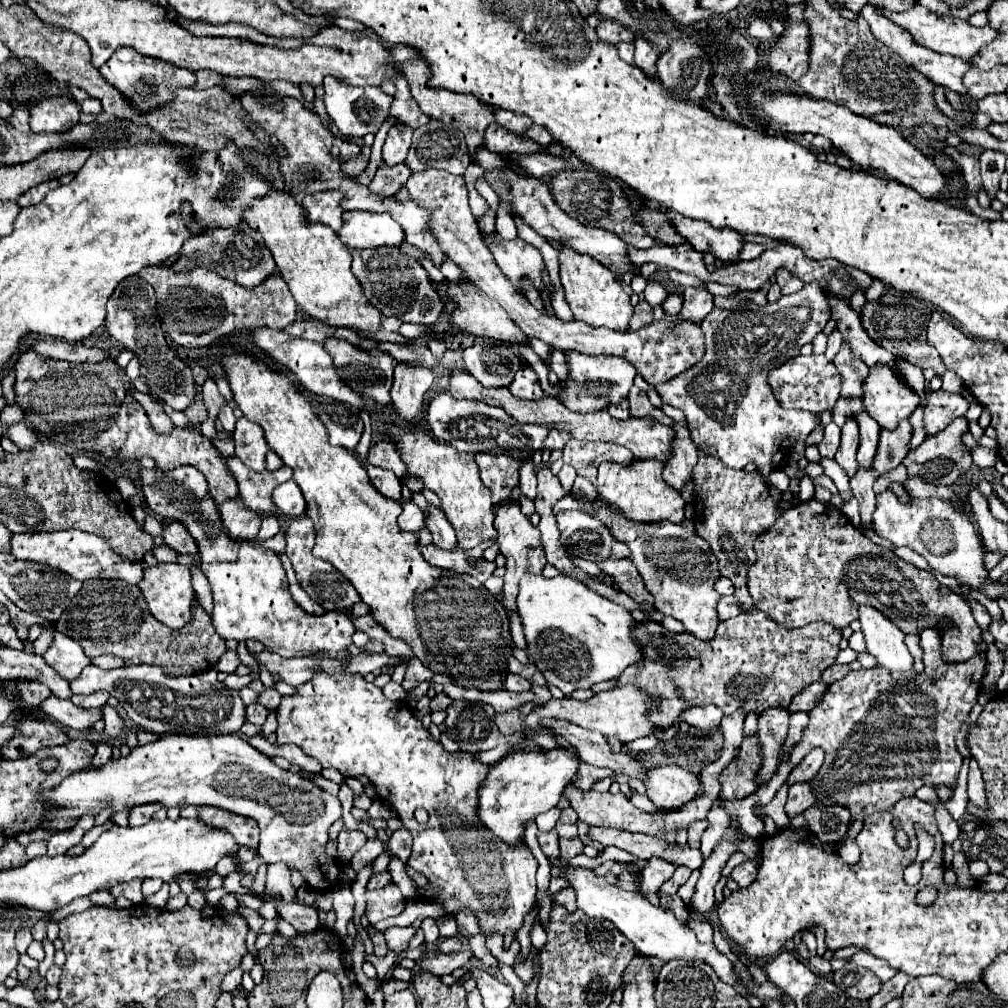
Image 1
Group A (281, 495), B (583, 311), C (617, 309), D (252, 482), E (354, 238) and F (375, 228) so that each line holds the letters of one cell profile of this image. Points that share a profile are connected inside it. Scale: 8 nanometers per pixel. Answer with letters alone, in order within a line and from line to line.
A
B C
D
E F

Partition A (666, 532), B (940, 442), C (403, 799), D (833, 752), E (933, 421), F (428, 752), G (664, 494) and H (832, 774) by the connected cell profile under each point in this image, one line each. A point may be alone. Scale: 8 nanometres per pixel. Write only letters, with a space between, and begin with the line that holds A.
A
B
C F
D H
E
G

